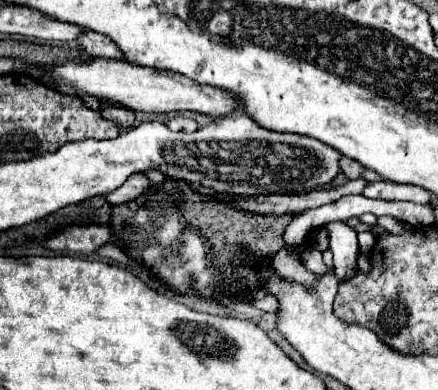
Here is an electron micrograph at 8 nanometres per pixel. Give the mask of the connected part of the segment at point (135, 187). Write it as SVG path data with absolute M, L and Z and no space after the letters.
M135 173L135 175L131 175L121 187L117 187L117 189L111 191L111 193L107 193L105 199L107 199L111 205L119 205L119 203L125 203L125 201L131 201L131 199L139 197L145 189L149 189L149 185L151 185L151 181L149 181L145 175Z

